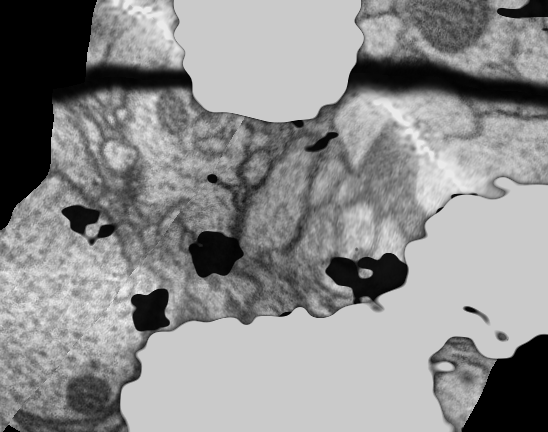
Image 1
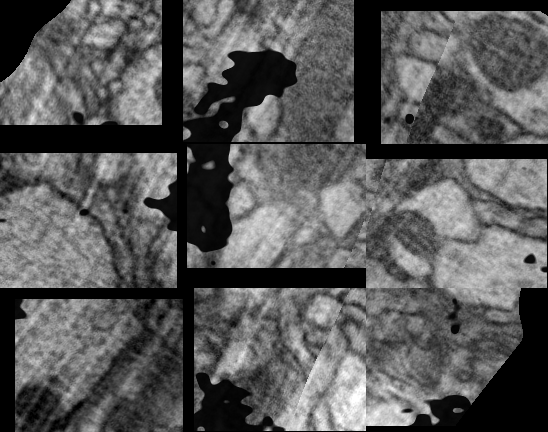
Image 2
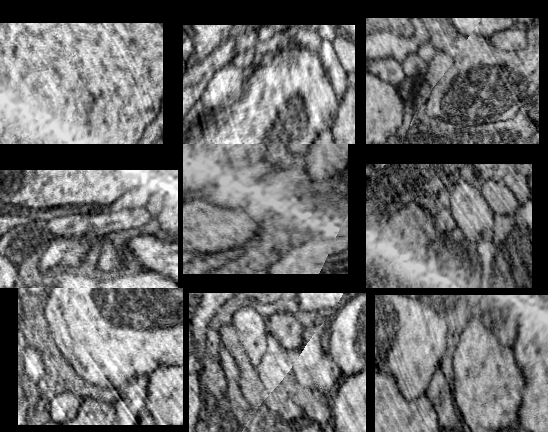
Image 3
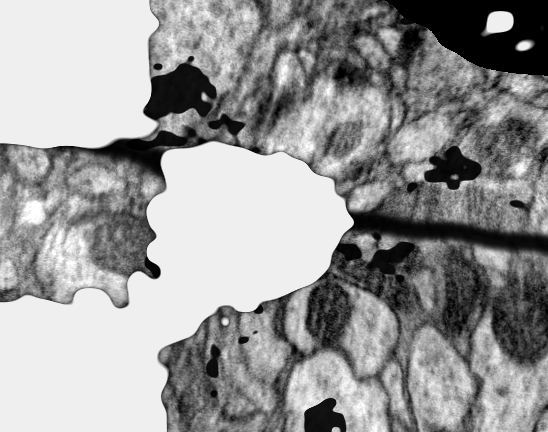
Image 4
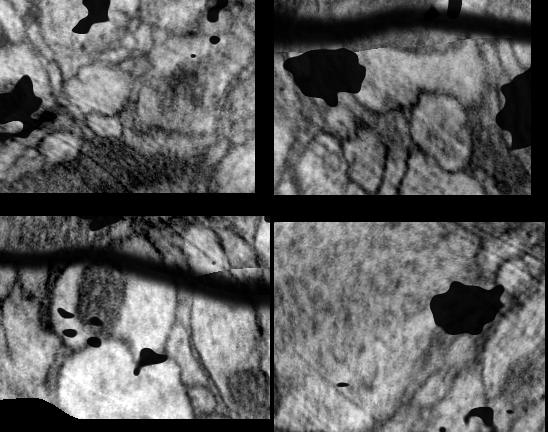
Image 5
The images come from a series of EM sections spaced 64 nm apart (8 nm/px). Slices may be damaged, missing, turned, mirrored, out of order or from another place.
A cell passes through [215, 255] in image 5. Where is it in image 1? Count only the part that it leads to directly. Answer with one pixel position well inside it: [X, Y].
[379, 39]

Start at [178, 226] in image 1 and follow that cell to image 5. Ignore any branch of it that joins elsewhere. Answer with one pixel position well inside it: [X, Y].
[439, 385]

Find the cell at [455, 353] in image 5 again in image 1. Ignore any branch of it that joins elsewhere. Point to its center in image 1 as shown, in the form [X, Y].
[149, 234]

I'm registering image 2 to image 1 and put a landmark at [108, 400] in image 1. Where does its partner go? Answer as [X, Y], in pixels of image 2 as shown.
[56, 415]

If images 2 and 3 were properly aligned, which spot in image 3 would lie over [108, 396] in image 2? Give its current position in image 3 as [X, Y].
[38, 218]

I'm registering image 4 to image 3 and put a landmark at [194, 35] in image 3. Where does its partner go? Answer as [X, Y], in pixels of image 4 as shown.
[262, 6]

